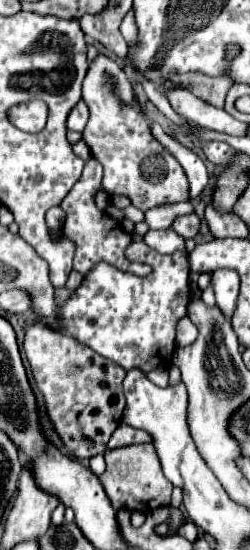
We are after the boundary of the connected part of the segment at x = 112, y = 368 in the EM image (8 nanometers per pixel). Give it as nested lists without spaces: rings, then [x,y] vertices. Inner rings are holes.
[[[36,322],[28,328],[24,354],[30,362],[34,382],[44,396],[46,416],[66,450],[76,458],[92,458],[106,452],[112,432],[118,428],[126,404],[122,380],[126,370],[108,358],[94,354],[76,338]]]

